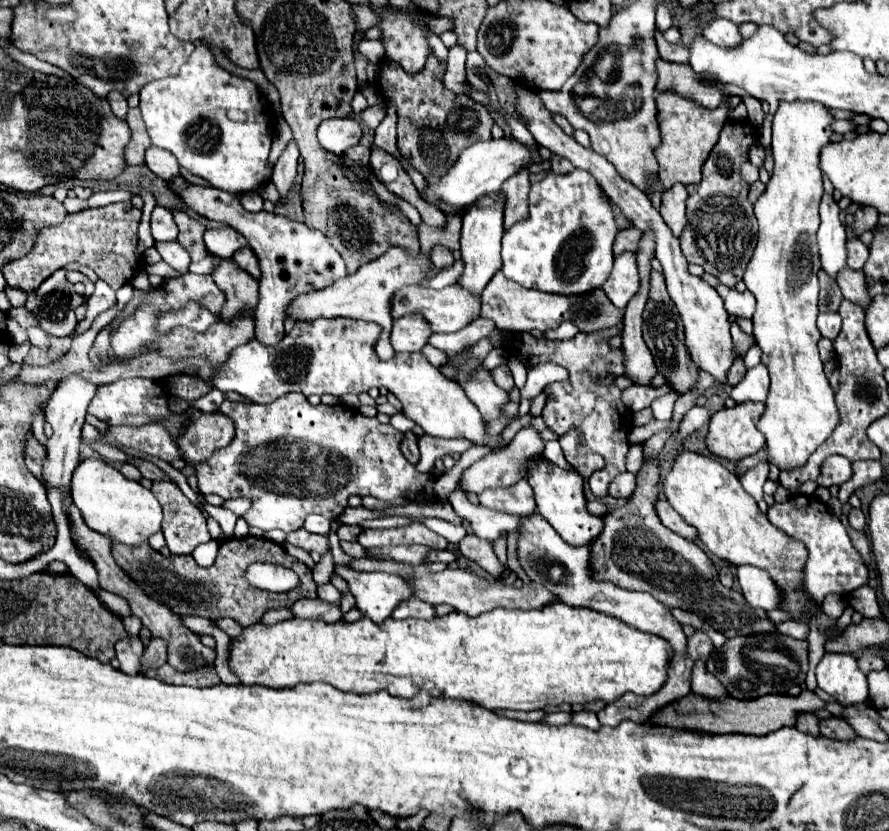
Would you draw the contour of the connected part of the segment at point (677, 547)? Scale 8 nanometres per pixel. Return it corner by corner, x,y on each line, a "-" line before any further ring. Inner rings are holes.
656,460
638,474
638,488
626,506
604,516
604,528
592,546
592,570
598,580
610,580
626,590
640,590
656,596
668,608
682,608
698,614
726,638
740,634
776,634
776,624
762,608
752,608
734,588
724,588
712,560
690,540
664,528
656,516
656,486
660,468

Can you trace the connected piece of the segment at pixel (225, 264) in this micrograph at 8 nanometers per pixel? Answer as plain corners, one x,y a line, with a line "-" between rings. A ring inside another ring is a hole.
218,258
218,268
212,272
214,282
226,294
222,320
228,324
240,312
252,312
258,304
258,280
240,270
234,262

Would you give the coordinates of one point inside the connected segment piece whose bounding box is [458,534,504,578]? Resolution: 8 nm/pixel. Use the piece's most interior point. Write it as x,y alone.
480,551

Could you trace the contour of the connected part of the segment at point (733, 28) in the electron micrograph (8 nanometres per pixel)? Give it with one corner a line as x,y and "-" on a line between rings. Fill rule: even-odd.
712,18
706,22
704,30
702,30
702,36
718,46
726,46
726,48
732,48
736,46
742,36
738,32
738,26
732,24
730,20
724,20
724,18

